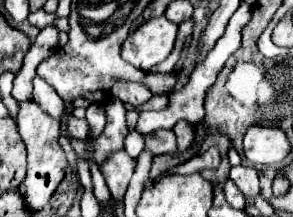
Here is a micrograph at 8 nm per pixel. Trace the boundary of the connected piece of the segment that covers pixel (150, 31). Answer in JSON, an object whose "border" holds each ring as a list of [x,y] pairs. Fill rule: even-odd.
{"border":[[[166,16],[152,18],[128,36],[122,46],[122,58],[144,72],[150,72],[152,66],[168,58],[174,48],[176,34],[178,26]]]}

